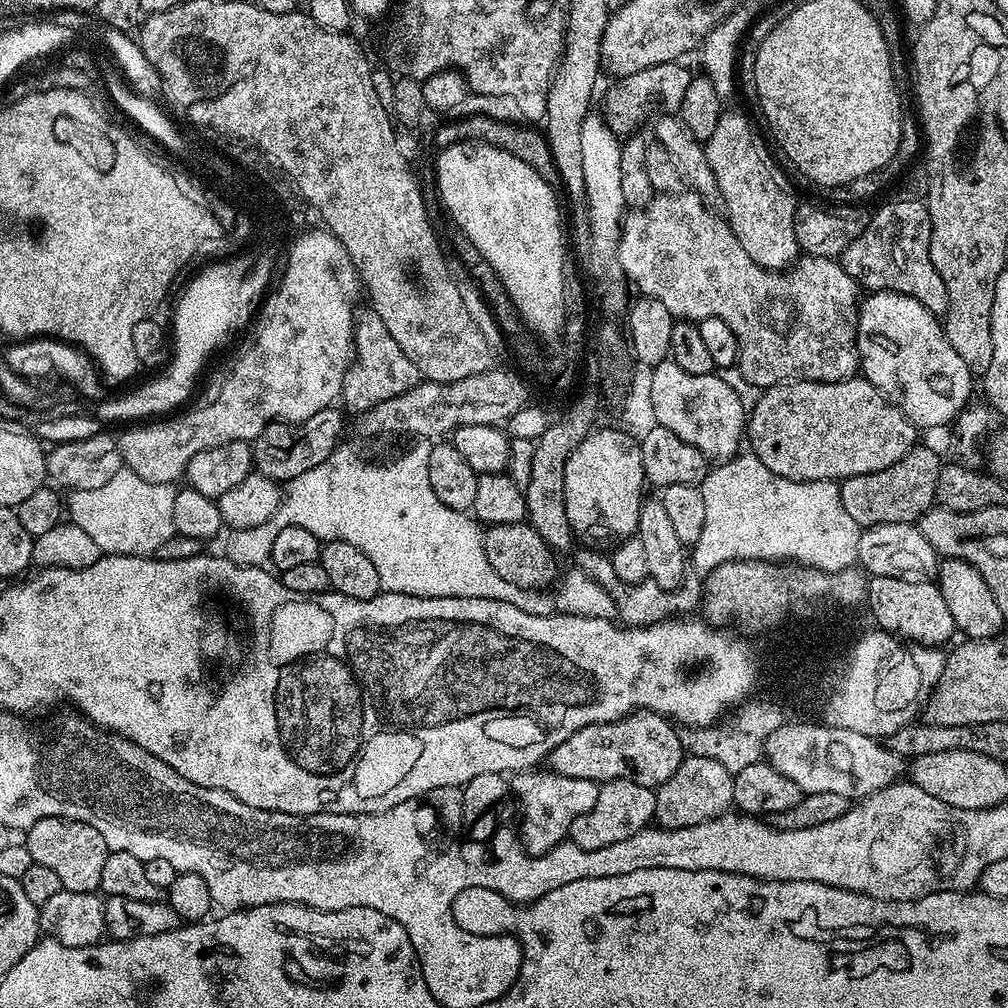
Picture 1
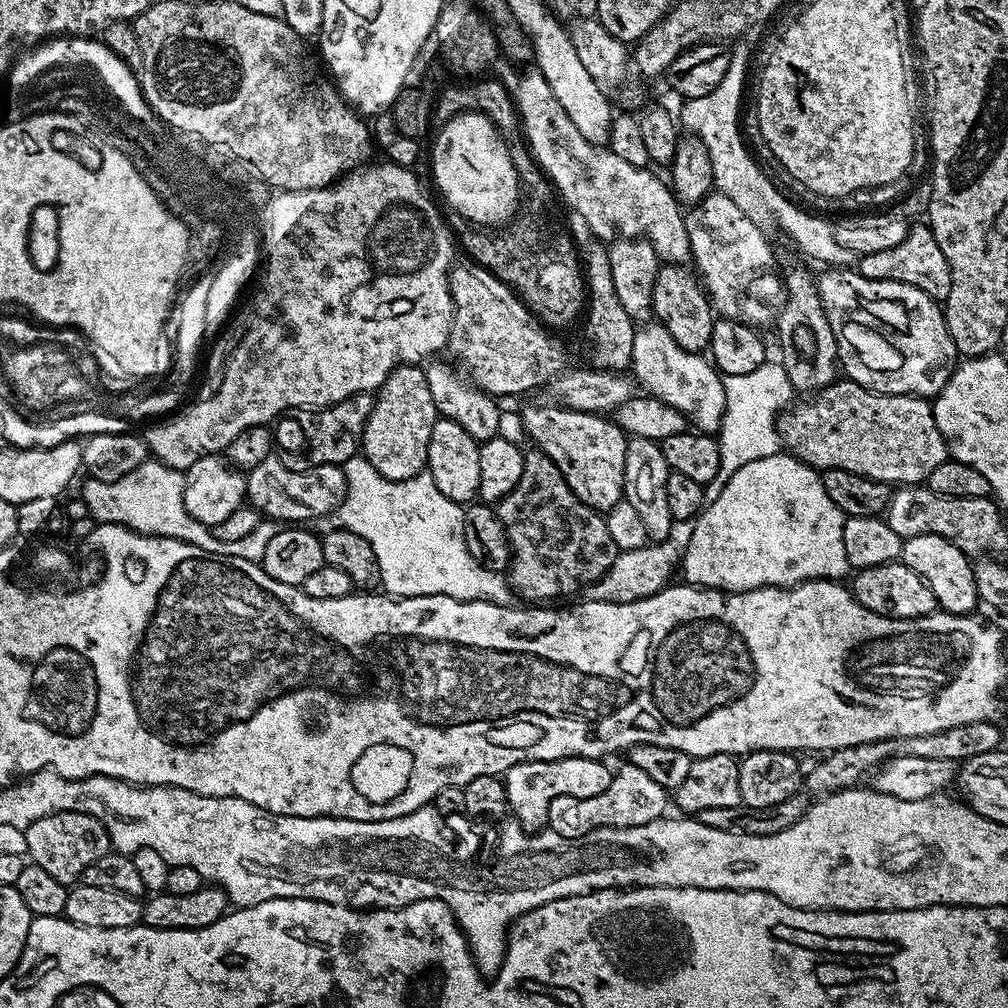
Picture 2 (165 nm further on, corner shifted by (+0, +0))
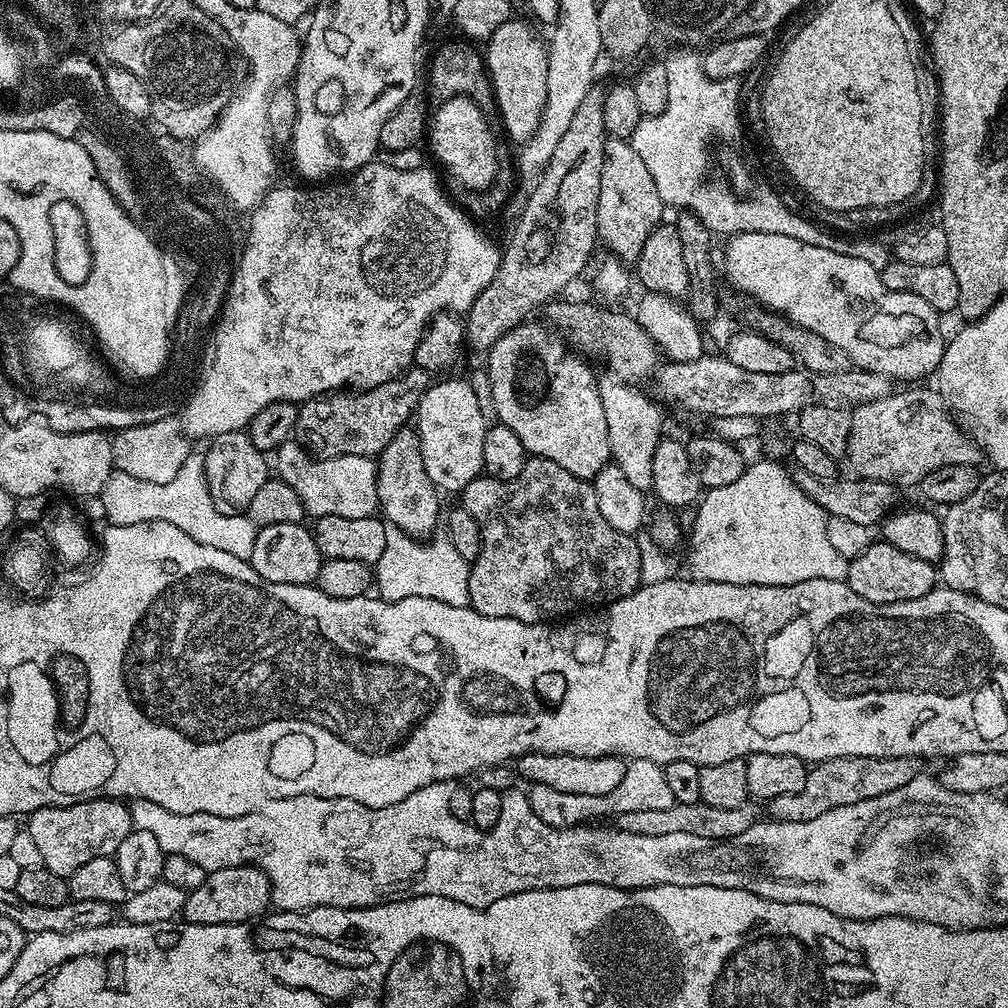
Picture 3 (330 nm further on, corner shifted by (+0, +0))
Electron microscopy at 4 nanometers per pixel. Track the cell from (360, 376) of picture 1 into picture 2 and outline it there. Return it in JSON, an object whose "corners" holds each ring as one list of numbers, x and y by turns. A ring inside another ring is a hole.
{"corners":[[401,364,388,375,375,393,370,418,366,418,364,436,360,440,362,454,382,474,382,478,405,480,425,471,428,463,430,434,438,413,434,406,434,394,426,382,424,368,414,364]]}

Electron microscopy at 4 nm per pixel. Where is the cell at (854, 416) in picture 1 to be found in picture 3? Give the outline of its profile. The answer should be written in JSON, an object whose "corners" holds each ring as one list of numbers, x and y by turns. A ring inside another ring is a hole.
{"corners":[[908,386,905,392,893,391,886,398,874,402,855,405,851,409,852,429,848,435,846,460,852,463,857,477,866,480,881,480,887,484,919,486,926,474,942,470,942,466,962,466,963,464,979,465,982,460,982,449,976,441,964,431,957,417,950,411,948,404,940,397,935,387]]}

